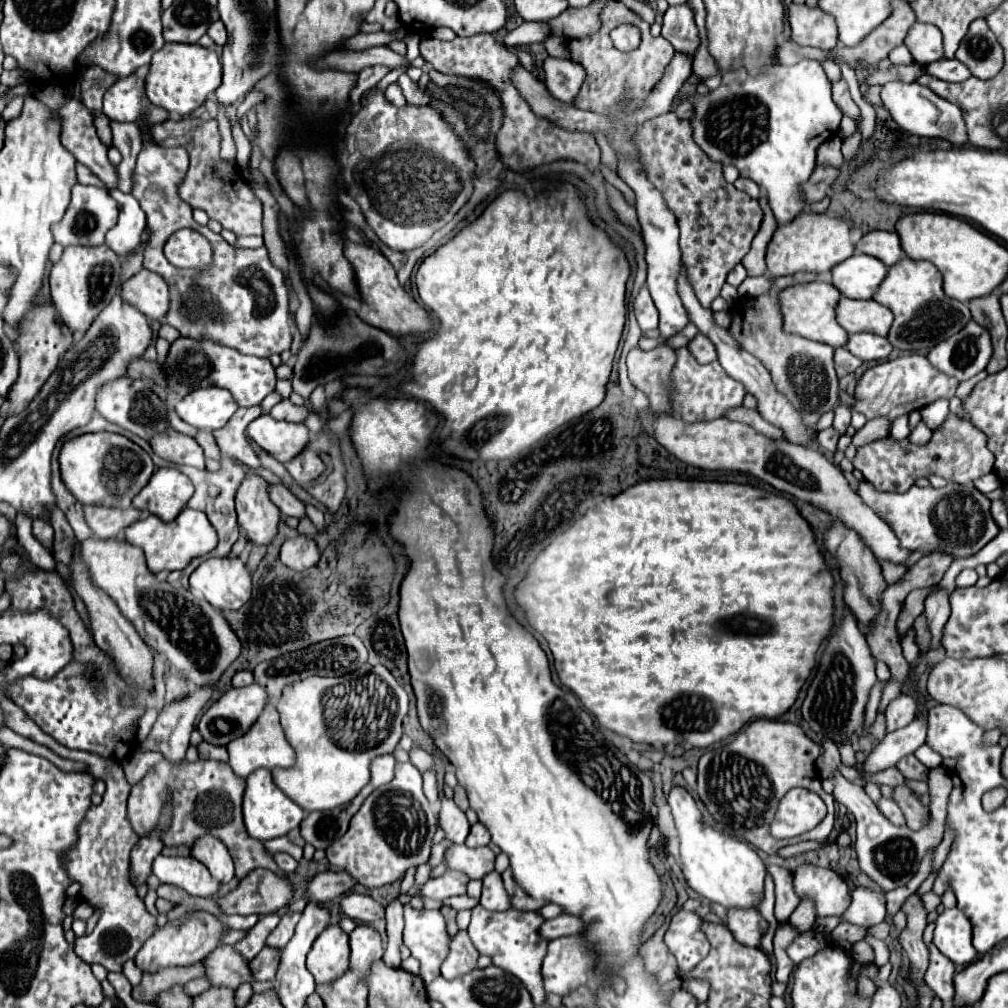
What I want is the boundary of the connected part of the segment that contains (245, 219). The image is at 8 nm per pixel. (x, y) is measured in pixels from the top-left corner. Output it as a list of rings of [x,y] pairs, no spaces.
[[[183,117],[183,119],[169,119],[153,127],[153,139],[161,147],[185,147],[191,165],[189,171],[179,185],[179,197],[189,203],[191,207],[199,207],[207,211],[211,219],[217,219],[225,229],[233,231],[235,235],[263,235],[263,211],[261,201],[251,193],[245,185],[243,177],[237,173],[237,165],[225,163],[219,159],[219,129],[217,121],[203,121],[197,117]]]

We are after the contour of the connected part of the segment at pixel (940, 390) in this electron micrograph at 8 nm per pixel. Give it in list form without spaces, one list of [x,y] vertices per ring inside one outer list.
[[[905,355],[897,357],[893,361],[879,363],[875,367],[869,367],[863,377],[857,383],[855,389],[855,405],[853,409],[863,413],[869,419],[875,417],[887,417],[889,423],[895,419],[909,415],[913,411],[919,411],[925,405],[931,405],[937,399],[951,399],[955,397],[955,391],[959,387],[957,379],[951,379],[949,375],[941,375],[939,371],[933,371],[931,363],[923,355]]]

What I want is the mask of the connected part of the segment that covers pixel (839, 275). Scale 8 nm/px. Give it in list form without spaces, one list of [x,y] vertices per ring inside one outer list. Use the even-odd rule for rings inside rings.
[[[857,253],[845,263],[839,263],[839,267],[831,271],[831,277],[841,295],[853,299],[873,299],[875,291],[887,277],[887,267],[871,255]]]

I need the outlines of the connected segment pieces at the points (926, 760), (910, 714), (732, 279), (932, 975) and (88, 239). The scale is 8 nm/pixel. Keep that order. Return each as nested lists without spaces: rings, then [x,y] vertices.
[[[921,745],[921,747],[915,751],[915,757],[917,757],[925,767],[929,767],[929,769],[939,767],[939,765],[943,763],[943,757],[941,757],[937,751],[933,751],[929,745]]]
[[[907,693],[899,695],[893,703],[889,703],[885,711],[887,731],[895,731],[909,725],[915,719],[915,715],[917,715],[917,701]]]
[[[739,263],[731,273],[729,273],[729,277],[727,277],[727,283],[729,285],[733,285],[733,287],[739,287],[743,281],[745,281],[745,277],[747,277],[747,273],[745,273],[745,267]]]
[[[929,945],[929,953],[931,953],[931,961],[929,961],[929,969],[925,973],[927,985],[935,991],[935,995],[943,1003],[951,1003],[953,995],[955,995],[955,985],[953,985],[955,967],[949,959],[945,959],[945,955],[941,955],[939,949]]]
[[[75,185],[71,191],[71,203],[65,211],[65,217],[61,219],[61,223],[57,223],[57,227],[53,227],[55,243],[63,247],[71,247],[71,245],[101,247],[105,243],[107,231],[117,225],[117,215],[119,215],[119,207],[115,199],[109,197],[107,189],[99,189],[91,185]]]

